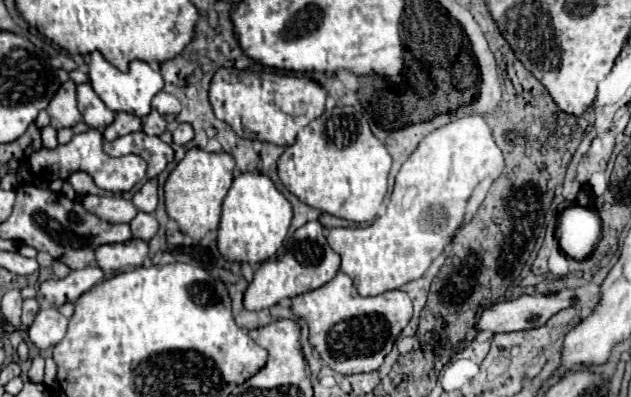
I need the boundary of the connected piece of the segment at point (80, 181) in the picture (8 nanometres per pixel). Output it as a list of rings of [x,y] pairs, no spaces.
[[[78,171],[78,173],[74,173],[74,175],[70,175],[68,177],[68,183],[74,187],[74,191],[80,195],[80,197],[84,197],[84,195],[104,195],[105,191],[102,189],[98,189],[96,185],[94,185],[94,181],[92,181],[92,177],[88,175],[88,173],[84,173],[84,171]]]

